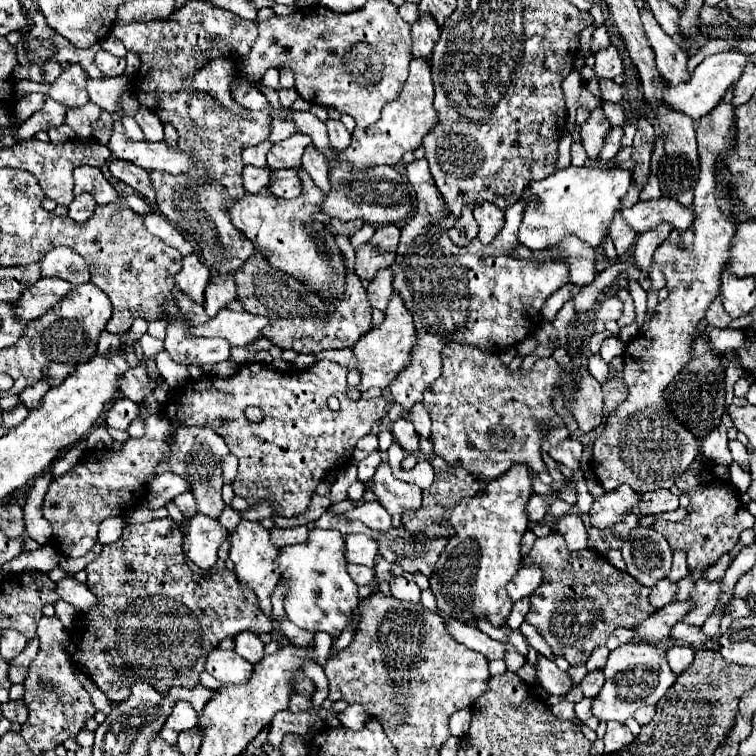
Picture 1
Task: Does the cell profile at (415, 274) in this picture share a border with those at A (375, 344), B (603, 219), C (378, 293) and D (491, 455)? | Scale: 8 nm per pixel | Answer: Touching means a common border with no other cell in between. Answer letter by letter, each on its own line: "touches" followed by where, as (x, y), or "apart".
A: touches (414, 329)
B: touches (521, 219)
C: touches (392, 280)
D: touches (441, 360)

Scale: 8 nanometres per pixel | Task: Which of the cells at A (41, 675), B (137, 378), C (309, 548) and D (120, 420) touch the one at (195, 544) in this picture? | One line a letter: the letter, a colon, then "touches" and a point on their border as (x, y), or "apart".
A: apart
B: apart
C: apart
D: apart

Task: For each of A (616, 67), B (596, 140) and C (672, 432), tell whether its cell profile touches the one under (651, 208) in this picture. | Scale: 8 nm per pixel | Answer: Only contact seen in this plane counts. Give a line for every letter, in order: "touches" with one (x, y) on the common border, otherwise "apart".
A: apart
B: apart
C: touches (692, 222)

